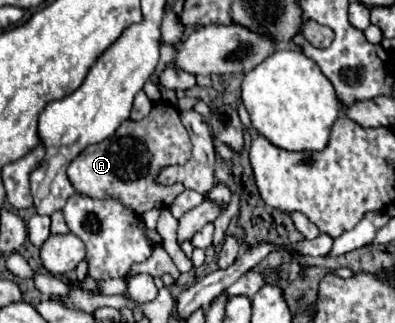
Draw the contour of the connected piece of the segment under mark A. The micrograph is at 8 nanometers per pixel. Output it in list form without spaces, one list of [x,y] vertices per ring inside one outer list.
[[[154,103],[148,117],[142,121],[126,119],[118,131],[102,143],[90,145],[68,167],[68,179],[74,189],[94,199],[118,199],[124,207],[142,215],[154,207],[168,207],[186,187],[176,183],[162,187],[154,183],[156,173],[164,165],[184,165],[190,159],[192,143],[180,121],[178,109],[170,103]]]

